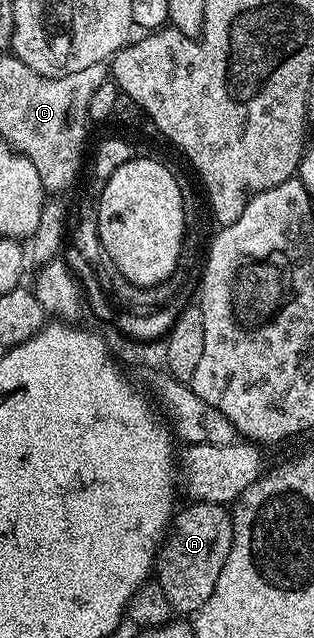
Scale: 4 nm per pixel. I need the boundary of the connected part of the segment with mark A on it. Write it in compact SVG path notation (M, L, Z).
M190 502L186 509L175 515L168 535L163 539L156 557L156 582L175 613L197 613L212 598L216 578L224 570L228 550L232 548L234 518L225 504Z

